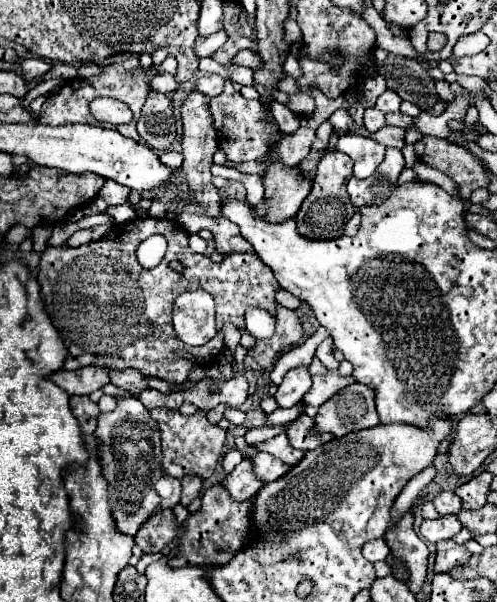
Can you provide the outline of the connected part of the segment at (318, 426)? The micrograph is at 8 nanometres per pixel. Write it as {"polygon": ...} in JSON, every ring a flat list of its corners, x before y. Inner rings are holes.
{"polygon":[[357,382,341,388,335,396,319,406,311,432,331,432,335,436,345,436,353,430,377,426,379,416,373,398,373,390]]}

